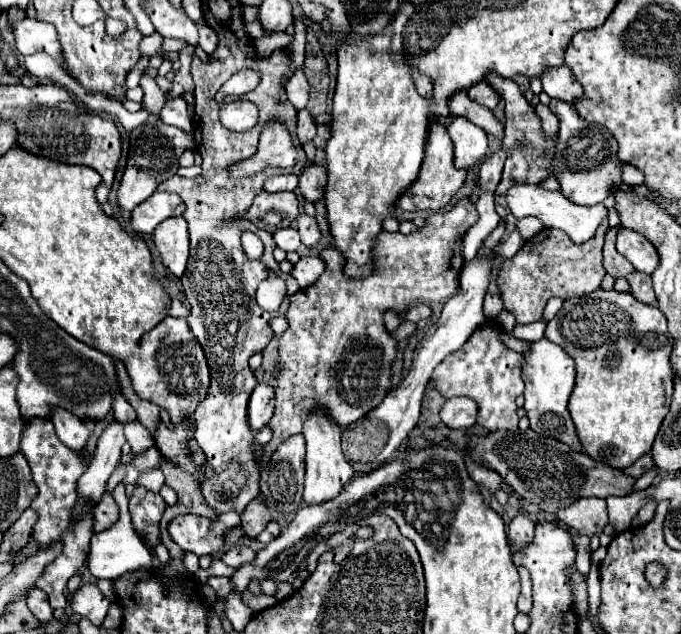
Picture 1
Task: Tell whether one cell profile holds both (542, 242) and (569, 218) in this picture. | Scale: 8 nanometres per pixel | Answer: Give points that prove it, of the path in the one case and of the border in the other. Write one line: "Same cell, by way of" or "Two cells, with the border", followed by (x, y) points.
Two cells, with the border (545, 228), (555, 228), (564, 231), (573, 240), (573, 243), (582, 245), (597, 234), (602, 222), (608, 218)

